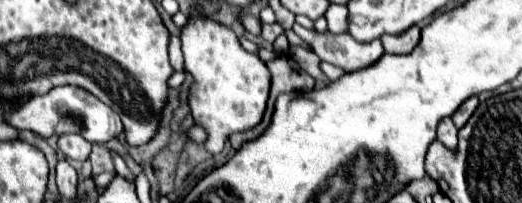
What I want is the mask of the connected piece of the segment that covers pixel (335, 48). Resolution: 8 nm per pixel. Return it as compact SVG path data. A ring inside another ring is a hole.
M294 24L292 30L312 46L312 50L318 54L320 60L340 66L344 72L362 70L374 64L384 54L380 40L358 44L348 34L332 34L332 32L320 34L316 30L306 30L300 24Z

